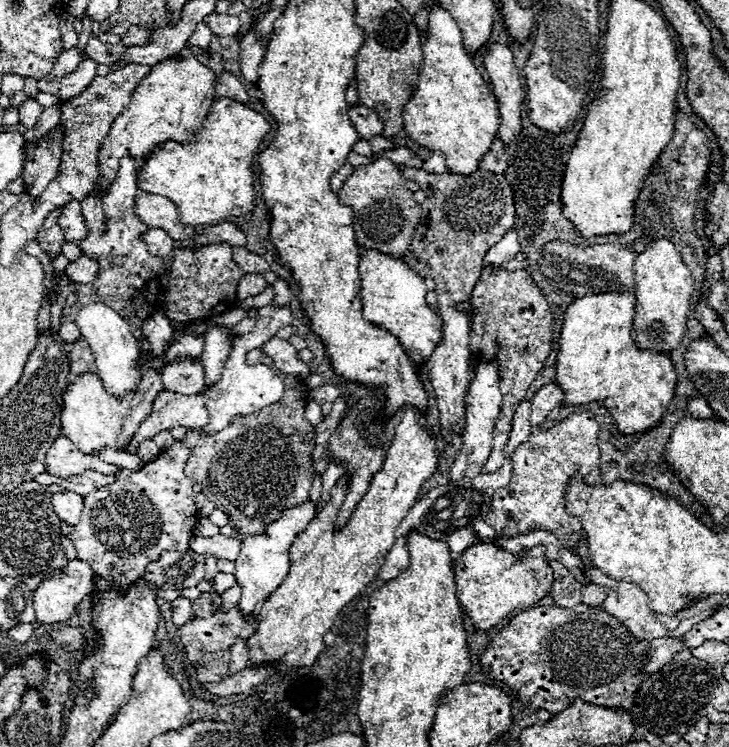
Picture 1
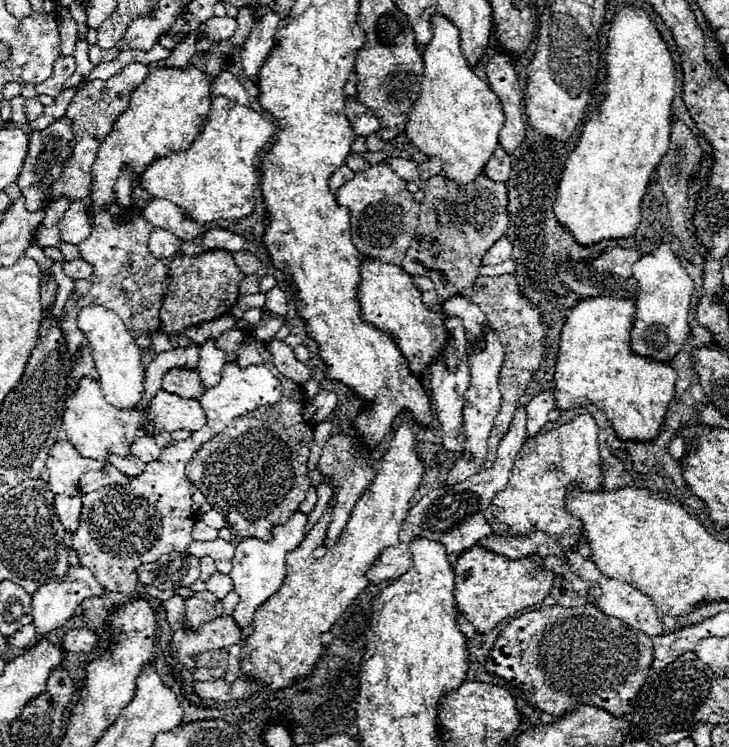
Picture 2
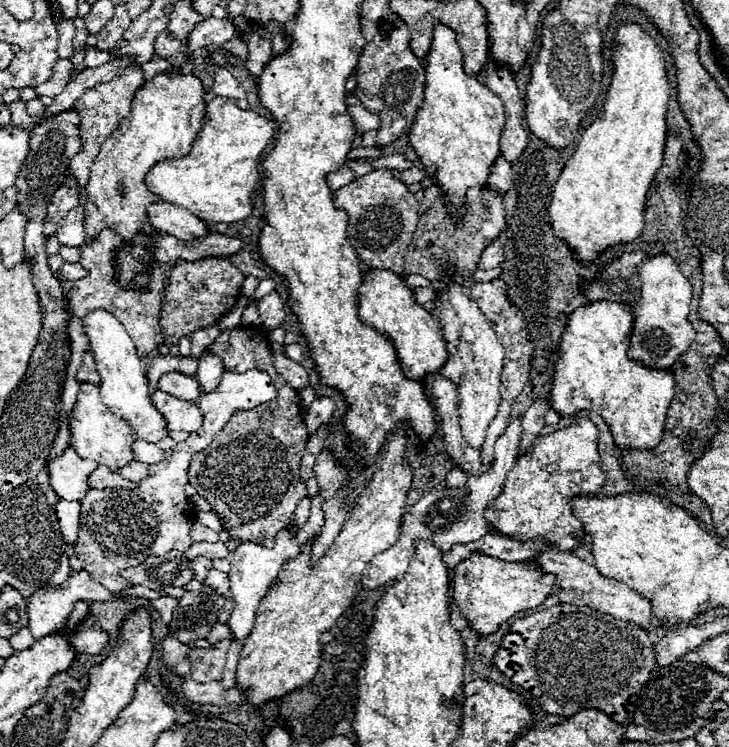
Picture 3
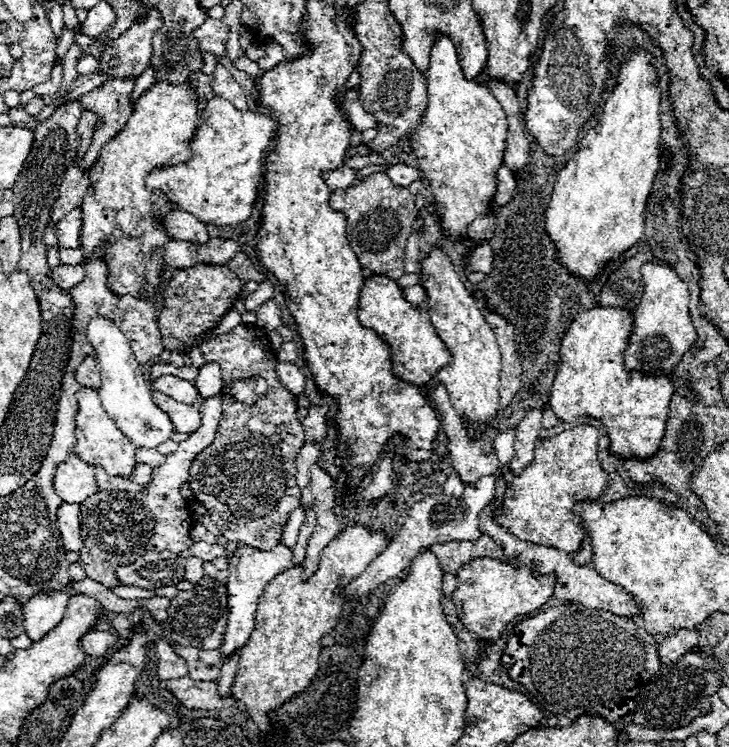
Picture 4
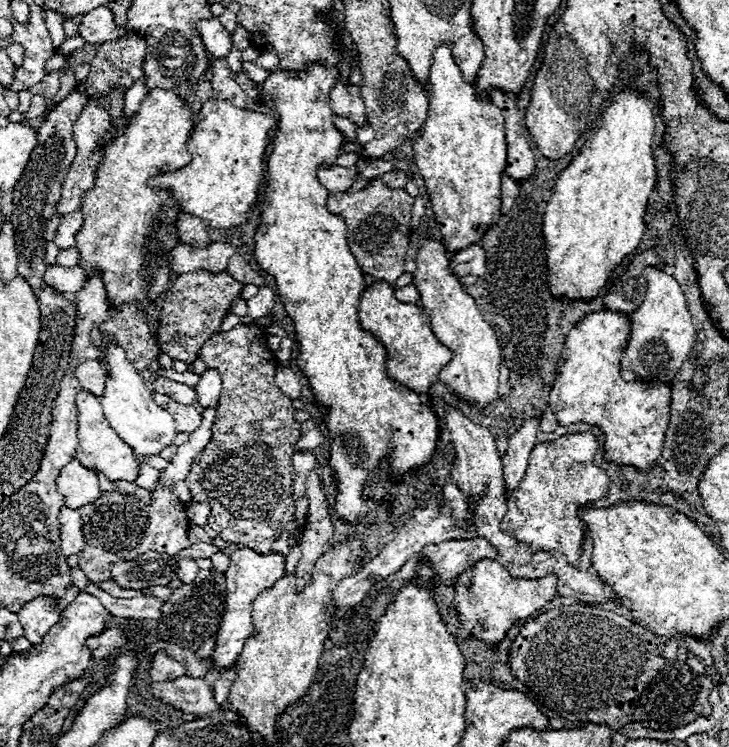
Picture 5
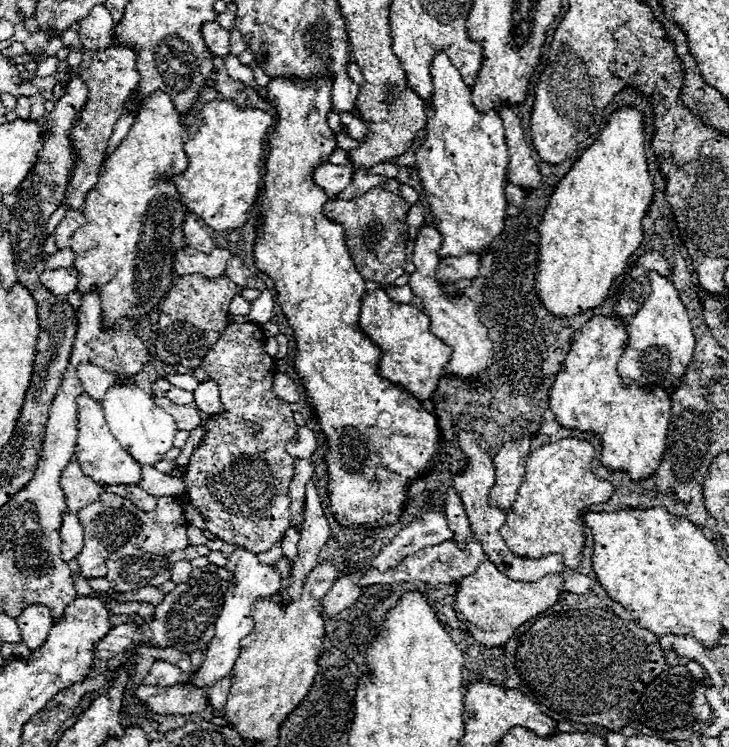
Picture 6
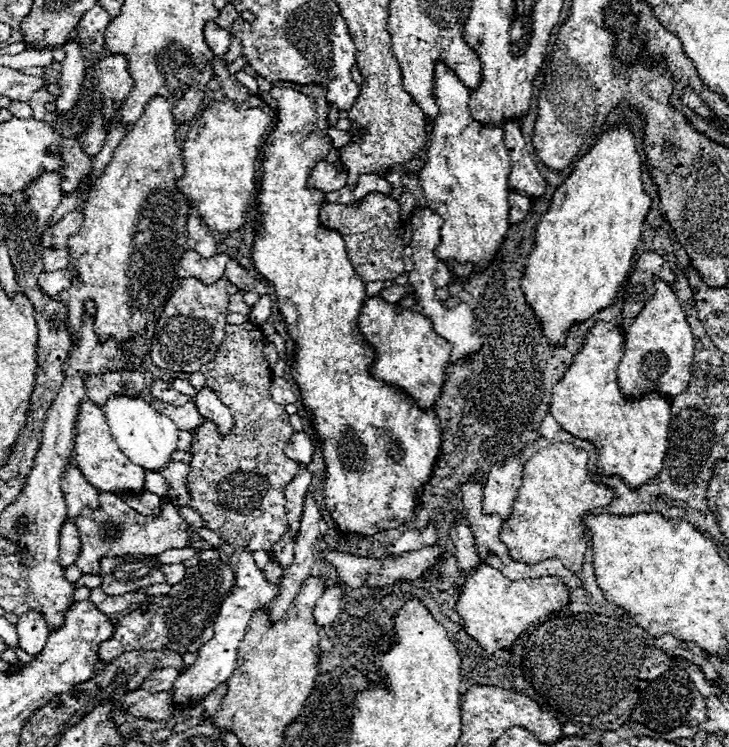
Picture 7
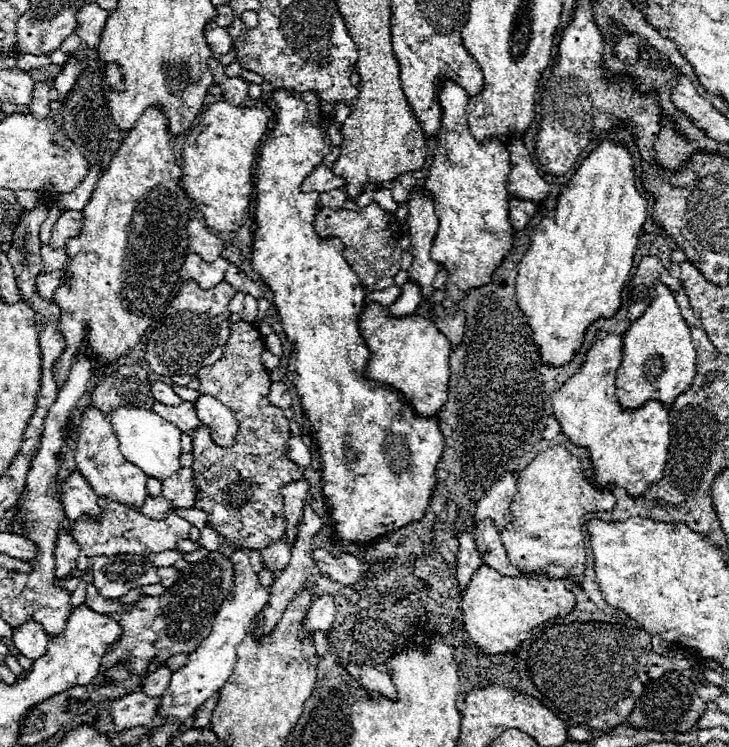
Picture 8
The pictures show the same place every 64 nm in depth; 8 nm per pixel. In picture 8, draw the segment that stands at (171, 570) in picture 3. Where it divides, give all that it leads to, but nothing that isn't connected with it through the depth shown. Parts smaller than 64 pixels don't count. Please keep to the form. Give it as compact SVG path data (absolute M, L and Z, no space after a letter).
M138 554L94 556L88 572L102 598L120 598L134 588L156 584L160 580L156 568Z

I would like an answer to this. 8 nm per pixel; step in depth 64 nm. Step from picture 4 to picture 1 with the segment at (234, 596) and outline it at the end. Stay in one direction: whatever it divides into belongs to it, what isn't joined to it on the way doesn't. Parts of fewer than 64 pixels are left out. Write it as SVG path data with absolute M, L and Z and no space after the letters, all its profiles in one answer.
M310 500L304 502L302 506L294 506L290 510L286 510L282 514L282 518L278 518L276 522L272 522L266 528L266 534L262 536L248 536L242 540L240 544L240 554L234 560L236 568L234 568L234 578L236 584L242 590L242 598L238 604L238 610L244 616L250 614L258 614L260 606L266 602L266 598L282 584L282 580L286 578L288 570L290 570L290 558L288 558L288 550L294 544L296 536L306 530L306 526L310 524L310 520L314 518L314 508L316 504L312 504Z

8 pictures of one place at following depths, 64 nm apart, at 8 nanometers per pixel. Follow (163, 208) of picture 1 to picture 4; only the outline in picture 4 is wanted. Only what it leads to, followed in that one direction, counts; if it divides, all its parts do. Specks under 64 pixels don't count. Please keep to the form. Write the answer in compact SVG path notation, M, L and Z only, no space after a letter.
M172 210L164 218L164 226L172 238L182 238L184 242L202 244L208 240L206 226L198 218L194 218L192 214L188 214L184 210Z

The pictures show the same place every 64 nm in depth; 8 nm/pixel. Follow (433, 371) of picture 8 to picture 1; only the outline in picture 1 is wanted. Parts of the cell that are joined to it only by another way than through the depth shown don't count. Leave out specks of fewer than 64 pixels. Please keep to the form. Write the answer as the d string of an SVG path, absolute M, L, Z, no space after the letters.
M370 250L360 254L360 278L364 320L396 336L416 366L428 362L438 342L442 342L442 318L434 314L426 304L426 286L422 276L410 272L402 260L394 260L386 254Z

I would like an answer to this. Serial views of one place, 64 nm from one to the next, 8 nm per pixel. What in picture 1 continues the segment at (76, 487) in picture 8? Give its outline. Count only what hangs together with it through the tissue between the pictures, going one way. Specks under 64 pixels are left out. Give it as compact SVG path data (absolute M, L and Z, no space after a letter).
M60 436L46 454L46 472L58 478L76 476L84 470L100 470L100 466L108 466L96 456L82 454L66 436Z

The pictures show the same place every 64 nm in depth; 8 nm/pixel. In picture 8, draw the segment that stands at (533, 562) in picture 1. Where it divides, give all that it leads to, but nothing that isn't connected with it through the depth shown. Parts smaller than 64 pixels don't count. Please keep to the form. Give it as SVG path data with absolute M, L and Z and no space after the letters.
M480 566L466 588L466 594L460 600L460 610L464 614L464 628L470 640L490 656L506 654L516 650L536 626L542 626L548 620L562 618L570 614L576 606L576 596L566 588L564 580L556 578L512 578L496 572L490 566Z

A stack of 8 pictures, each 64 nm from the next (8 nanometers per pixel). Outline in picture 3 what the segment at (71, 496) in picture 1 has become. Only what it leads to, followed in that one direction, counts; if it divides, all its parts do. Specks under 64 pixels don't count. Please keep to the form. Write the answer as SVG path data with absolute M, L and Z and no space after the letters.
M60 498L56 506L56 516L64 542L76 546L78 530L80 530L80 502L68 502Z

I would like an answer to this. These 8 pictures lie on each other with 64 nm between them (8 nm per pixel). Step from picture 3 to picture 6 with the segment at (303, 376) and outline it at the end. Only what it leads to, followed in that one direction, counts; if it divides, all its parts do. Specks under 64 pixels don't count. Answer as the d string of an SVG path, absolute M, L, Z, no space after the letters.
M274 374L274 386L272 386L276 398L284 400L284 402L298 402L298 388L294 384L294 380L288 374Z

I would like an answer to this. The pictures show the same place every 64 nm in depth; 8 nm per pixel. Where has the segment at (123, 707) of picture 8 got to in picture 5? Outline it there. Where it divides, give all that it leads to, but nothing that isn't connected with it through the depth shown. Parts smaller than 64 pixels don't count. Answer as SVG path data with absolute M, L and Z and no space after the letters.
M182 676L174 682L152 682L150 692L156 700L184 714L206 714L220 708L214 702L212 684L202 678Z

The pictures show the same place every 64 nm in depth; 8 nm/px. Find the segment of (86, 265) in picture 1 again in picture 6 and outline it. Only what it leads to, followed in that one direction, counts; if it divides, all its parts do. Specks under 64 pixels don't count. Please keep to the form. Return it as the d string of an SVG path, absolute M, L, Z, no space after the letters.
M70 268L70 270L44 270L40 274L40 284L58 298L64 298L68 292L76 290L76 282L78 282L78 272L74 268Z

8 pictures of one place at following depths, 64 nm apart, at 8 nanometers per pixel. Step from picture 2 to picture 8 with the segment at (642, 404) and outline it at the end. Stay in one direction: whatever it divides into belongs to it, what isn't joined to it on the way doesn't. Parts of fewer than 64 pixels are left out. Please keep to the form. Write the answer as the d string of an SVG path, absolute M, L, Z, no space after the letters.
M600 334L600 340L586 352L586 362L580 372L574 374L566 384L554 392L552 410L554 418L562 426L562 434L570 438L572 444L582 446L590 452L590 460L594 466L594 486L606 490L608 484L622 486L632 498L638 498L646 492L646 486L656 484L664 476L664 464L670 446L670 420L668 410L658 402L648 402L638 410L622 410L616 400L614 376L622 362L622 336L616 334Z

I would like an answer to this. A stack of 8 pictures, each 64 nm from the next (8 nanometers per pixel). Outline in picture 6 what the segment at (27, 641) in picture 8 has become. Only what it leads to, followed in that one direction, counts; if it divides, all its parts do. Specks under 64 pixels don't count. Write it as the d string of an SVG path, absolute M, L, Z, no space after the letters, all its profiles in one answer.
M28 606L20 616L18 616L18 628L22 634L22 642L30 648L36 650L46 642L48 632L52 628L52 616L46 606Z

